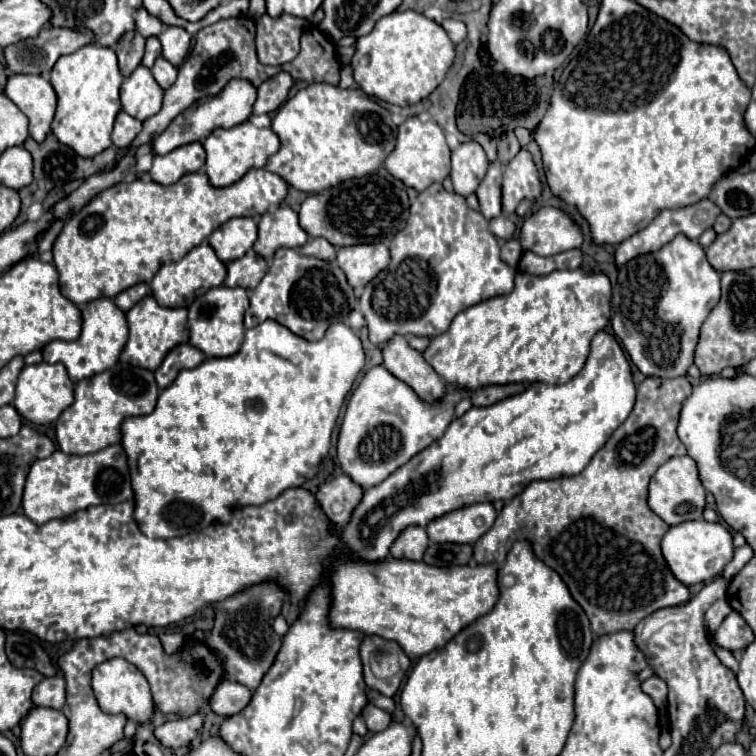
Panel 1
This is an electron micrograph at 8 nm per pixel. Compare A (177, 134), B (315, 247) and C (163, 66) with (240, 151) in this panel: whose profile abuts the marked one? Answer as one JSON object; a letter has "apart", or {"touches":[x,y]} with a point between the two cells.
{"A":{"touches":[224,128]},"B":"apart","C":"apart"}

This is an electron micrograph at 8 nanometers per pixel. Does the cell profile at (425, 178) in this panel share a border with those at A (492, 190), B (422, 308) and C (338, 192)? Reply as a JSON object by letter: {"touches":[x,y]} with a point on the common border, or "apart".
{"A":"apart","B":{"touches":[430,185]},"C":{"touches":[394,176]}}

